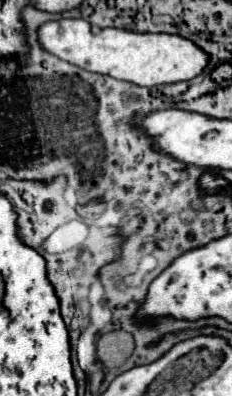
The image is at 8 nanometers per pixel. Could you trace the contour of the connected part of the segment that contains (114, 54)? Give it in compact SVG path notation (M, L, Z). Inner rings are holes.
M85 19L47 21L39 27L37 37L39 37L39 45L47 53L51 53L63 61L69 61L69 63L73 63L81 69L89 69L93 73L131 81L141 87L189 81L193 77L197 77L209 61L205 51L201 51L195 43L191 43L189 39L183 39L179 35L133 33L133 31L125 31L125 29L93 31Z

